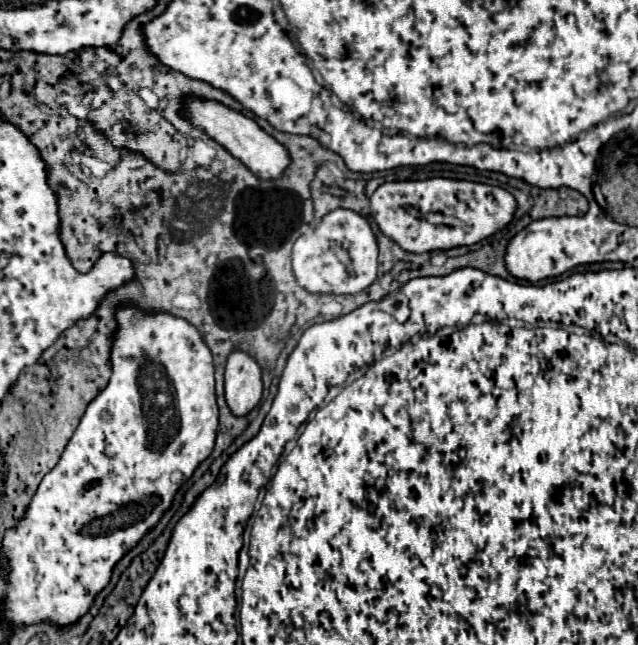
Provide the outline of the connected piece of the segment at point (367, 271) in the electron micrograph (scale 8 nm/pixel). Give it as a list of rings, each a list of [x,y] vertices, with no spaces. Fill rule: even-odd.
[[[338,208],[326,214],[320,224],[296,240],[292,270],[300,286],[318,294],[356,294],[377,278],[378,242],[366,218],[352,210]],[[342,252],[344,256],[338,256]]]

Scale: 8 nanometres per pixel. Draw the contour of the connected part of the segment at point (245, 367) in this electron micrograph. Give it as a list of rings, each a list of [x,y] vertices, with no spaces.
[[[230,352],[224,374],[226,402],[236,416],[248,414],[262,398],[262,370],[246,352]]]

